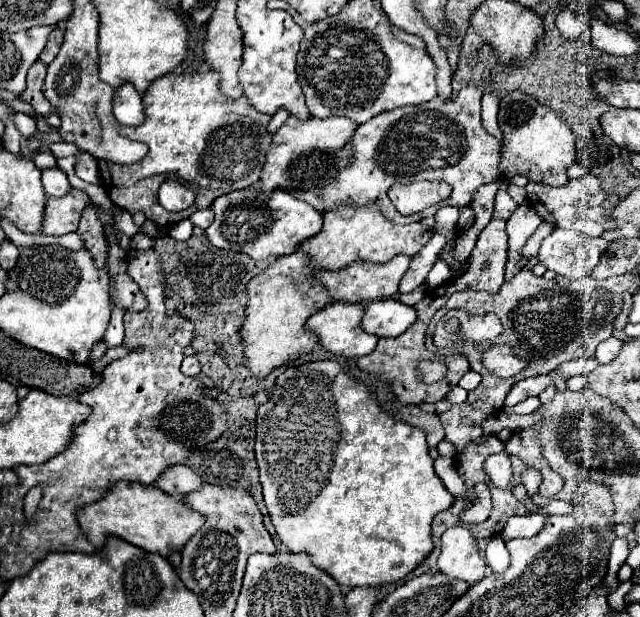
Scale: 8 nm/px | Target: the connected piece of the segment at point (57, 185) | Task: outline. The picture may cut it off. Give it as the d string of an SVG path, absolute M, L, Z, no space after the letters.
M59 167L41 169L41 177L43 177L43 189L49 197L63 197L71 189L65 171Z

